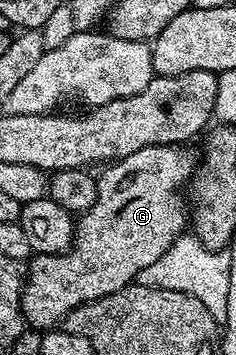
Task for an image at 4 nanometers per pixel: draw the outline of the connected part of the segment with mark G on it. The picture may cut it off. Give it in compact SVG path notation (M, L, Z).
M147 145L130 155L120 158L119 161L109 164L105 168L108 170L96 177L96 198L85 213L79 214L78 220L75 222L74 244L62 253L41 253L33 256L27 262L24 288L20 291L20 310L24 312L25 322L33 330L47 331L57 328L63 322L64 317L70 315L70 311L74 311L80 305L85 305L86 302L93 301L94 299L102 299L106 295L114 295L114 291L122 291L126 286L135 282L138 271L143 271L146 267L150 267L150 263L154 263L154 259L160 259L167 249L181 237L185 232L186 226L189 224L190 213L186 208L185 198L184 201L180 198L180 185L187 186L189 184L190 178L194 173L194 168L198 163L197 158L195 156L191 157L184 149L187 148L174 145Z

